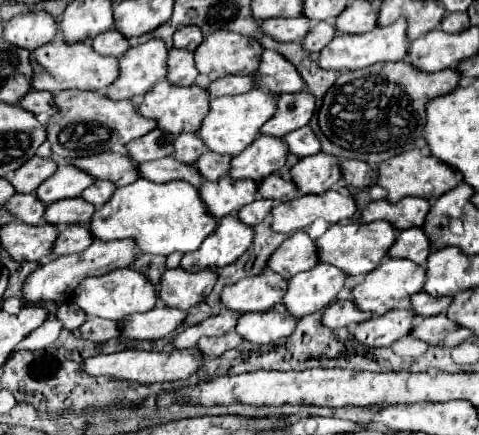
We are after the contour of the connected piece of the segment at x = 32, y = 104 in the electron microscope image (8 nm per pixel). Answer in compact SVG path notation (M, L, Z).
M29 91L25 97L21 97L21 101L17 105L23 105L23 109L29 109L33 115L57 113L53 93L49 93L49 91Z

